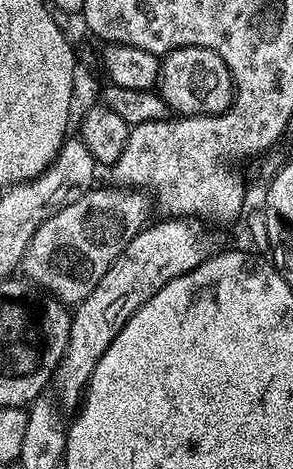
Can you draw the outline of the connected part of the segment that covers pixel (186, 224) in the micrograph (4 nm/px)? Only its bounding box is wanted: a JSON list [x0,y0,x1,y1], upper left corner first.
[53,217,216,406]

